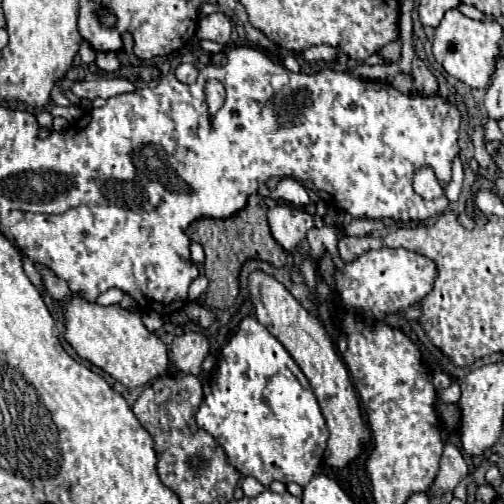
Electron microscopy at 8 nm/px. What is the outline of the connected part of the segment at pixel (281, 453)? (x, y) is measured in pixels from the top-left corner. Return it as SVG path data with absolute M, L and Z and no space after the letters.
M246 317L240 323L238 333L222 347L218 373L210 385L210 395L206 395L200 403L196 423L216 437L216 441L224 447L228 461L242 475L258 479L264 487L268 487L272 481L298 483L304 487L314 477L330 435L308 379L282 343L254 317Z

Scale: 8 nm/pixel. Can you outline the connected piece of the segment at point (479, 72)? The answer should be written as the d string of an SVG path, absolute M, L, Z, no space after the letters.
M450 9L436 27L432 53L450 77L466 83L472 89L486 89L494 73L494 57L500 53L502 27L496 21L474 21L464 17L458 9Z

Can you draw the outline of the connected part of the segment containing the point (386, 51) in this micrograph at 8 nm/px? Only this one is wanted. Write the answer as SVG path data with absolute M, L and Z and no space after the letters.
M394 39L392 43L388 43L388 45L384 45L380 49L380 55L386 57L386 59L390 59L390 61L398 61L400 59L400 47L402 47L402 41Z

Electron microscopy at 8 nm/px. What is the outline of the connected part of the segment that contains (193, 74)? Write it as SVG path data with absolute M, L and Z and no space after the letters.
M182 63L182 65L176 67L174 73L176 73L176 77L178 77L182 83L192 85L192 83L196 81L196 77L198 77L198 67L192 65L192 63Z

